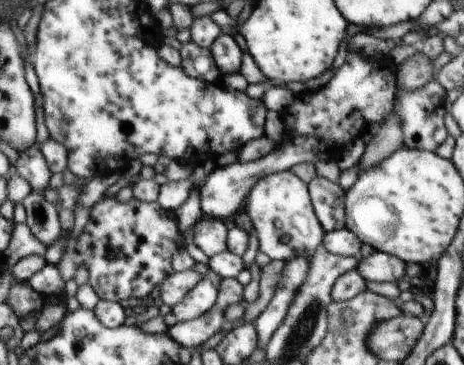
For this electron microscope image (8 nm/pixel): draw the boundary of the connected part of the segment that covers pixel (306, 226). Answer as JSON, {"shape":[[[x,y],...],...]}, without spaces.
{"shape":[[[290,170],[262,177],[245,202],[246,213],[258,235],[259,250],[270,259],[287,262],[298,255],[311,258],[323,245],[325,231],[314,213],[308,186]]]}

